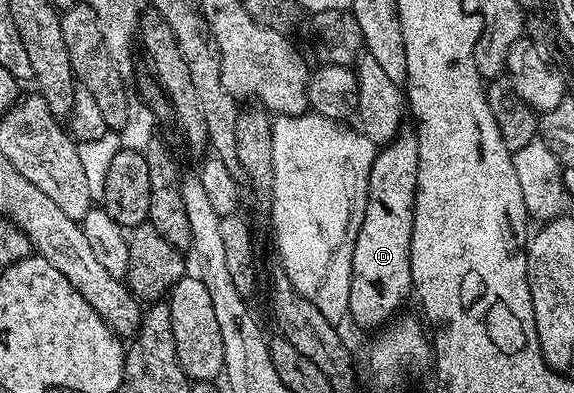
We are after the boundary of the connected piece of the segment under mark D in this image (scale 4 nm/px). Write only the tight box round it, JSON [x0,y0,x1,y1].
[347,132,419,331]

